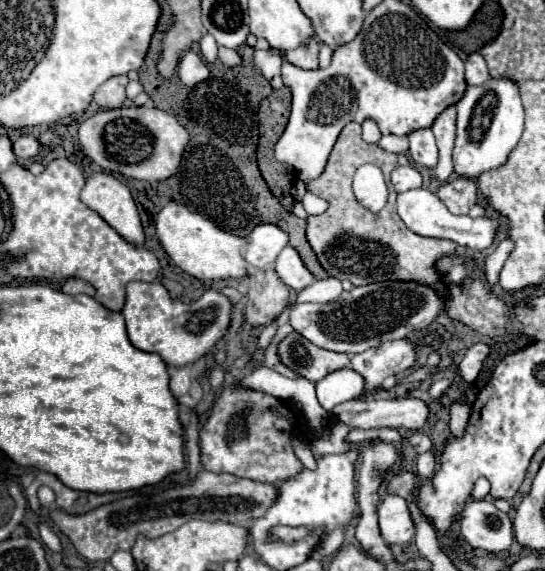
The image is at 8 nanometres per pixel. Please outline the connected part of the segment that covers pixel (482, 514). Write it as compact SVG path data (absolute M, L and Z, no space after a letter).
M471 500L463 510L459 526L463 538L479 550L497 554L507 550L513 542L511 518L499 512L495 504L487 500Z

